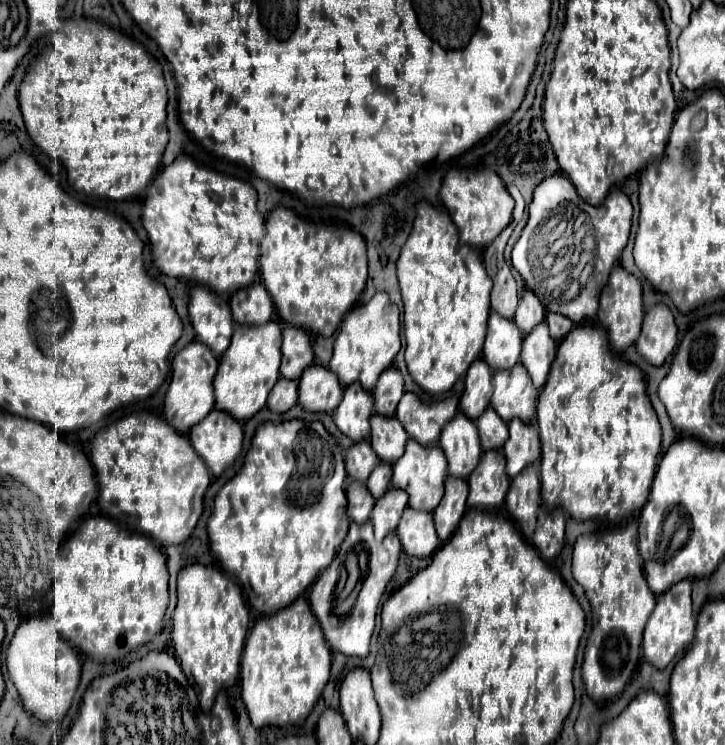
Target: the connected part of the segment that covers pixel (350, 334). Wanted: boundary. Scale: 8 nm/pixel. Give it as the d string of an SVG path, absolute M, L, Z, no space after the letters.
M375 293L369 303L349 311L341 323L329 363L329 369L339 377L341 387L359 381L365 391L371 391L379 375L395 363L395 355L401 349L399 331L399 309L387 293Z

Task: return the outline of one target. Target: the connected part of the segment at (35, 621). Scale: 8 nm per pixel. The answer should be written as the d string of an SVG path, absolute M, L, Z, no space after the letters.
M35 615L19 625L7 649L7 669L27 713L35 715L41 723L63 719L67 715L79 687L81 663L75 649L59 637L51 617Z

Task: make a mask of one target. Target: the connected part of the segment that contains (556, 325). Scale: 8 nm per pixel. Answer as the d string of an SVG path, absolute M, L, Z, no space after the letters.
M547 313L547 325L549 325L551 337L555 341L563 341L569 335L569 331L575 327L571 319L567 319L567 317L559 315L559 313Z

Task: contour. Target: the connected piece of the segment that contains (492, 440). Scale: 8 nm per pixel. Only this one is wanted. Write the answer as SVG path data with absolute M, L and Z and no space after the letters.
M489 407L479 421L475 421L483 451L499 451L507 439L507 423Z

